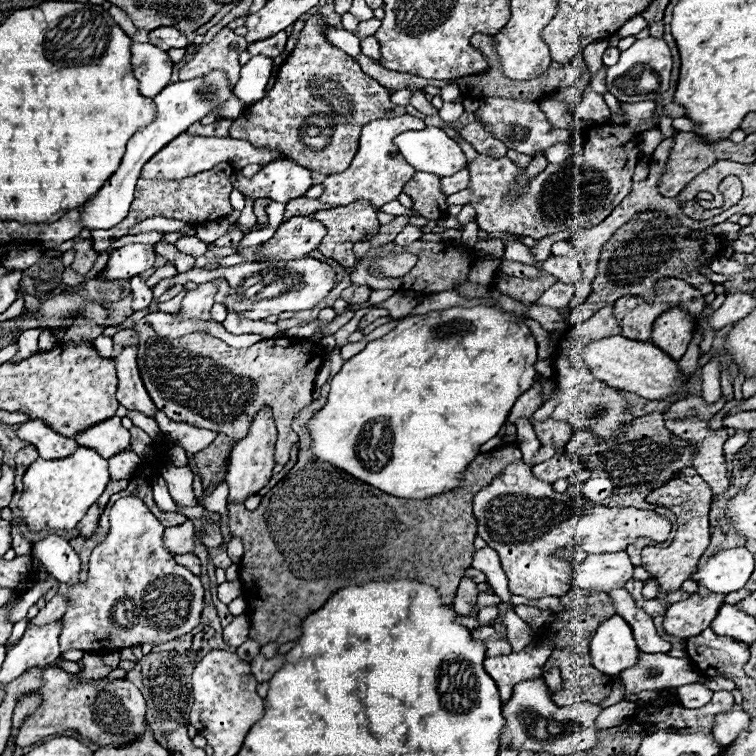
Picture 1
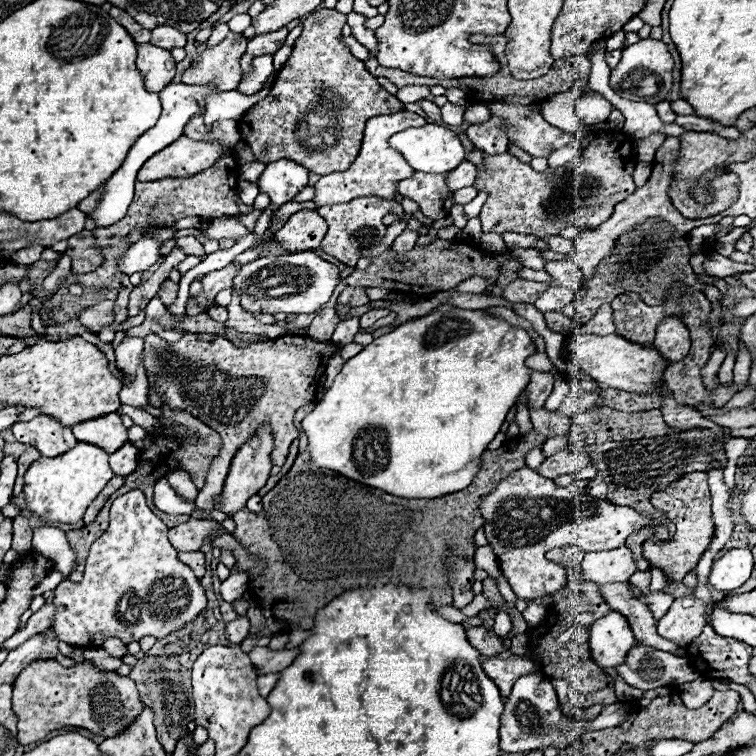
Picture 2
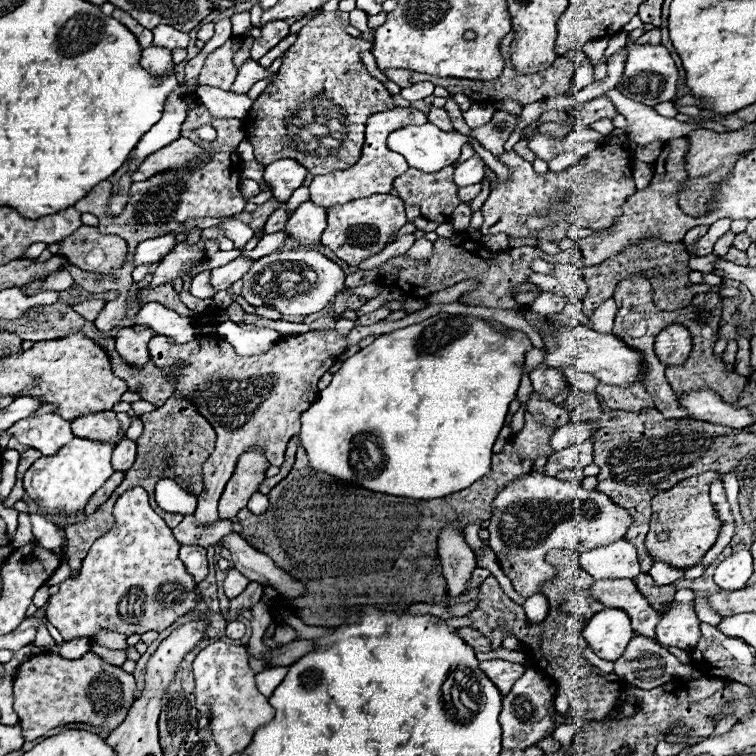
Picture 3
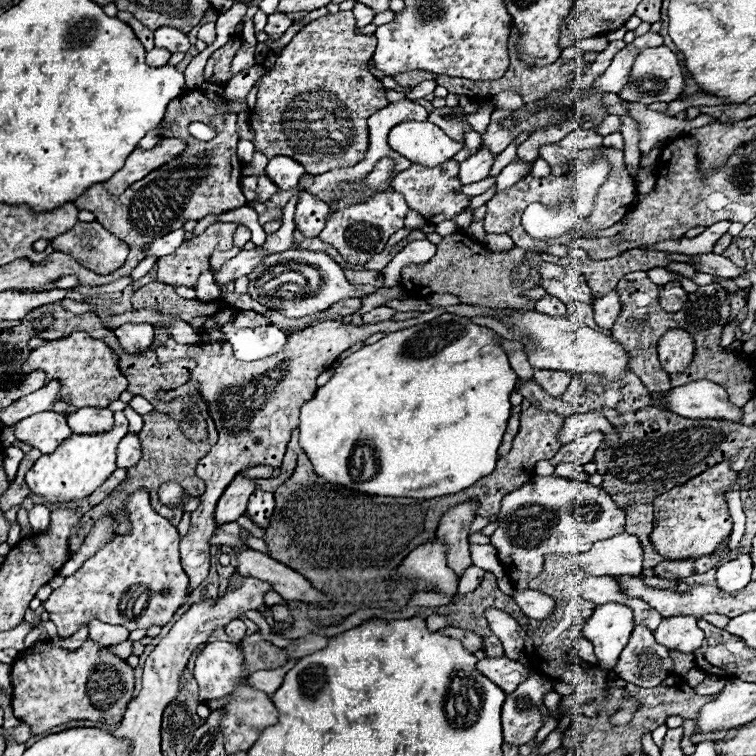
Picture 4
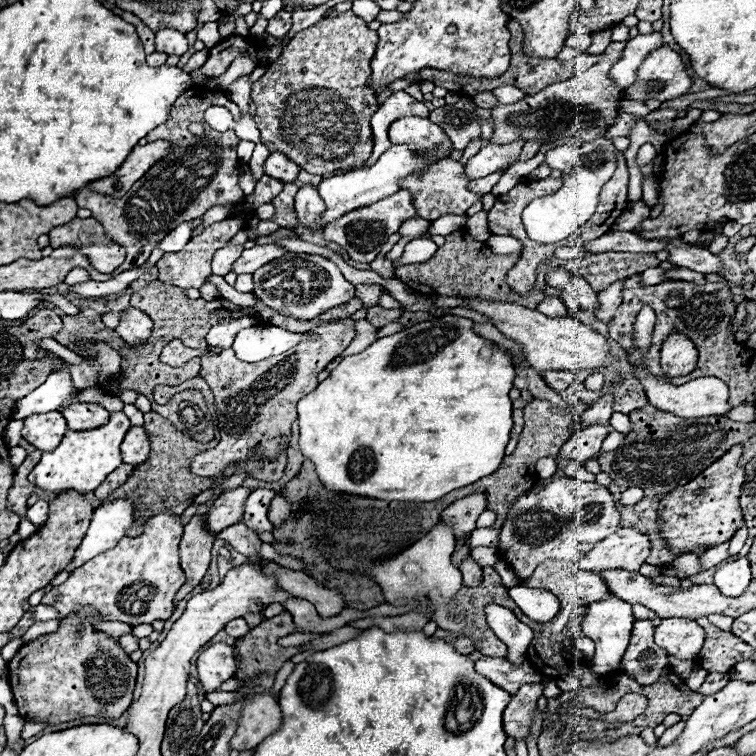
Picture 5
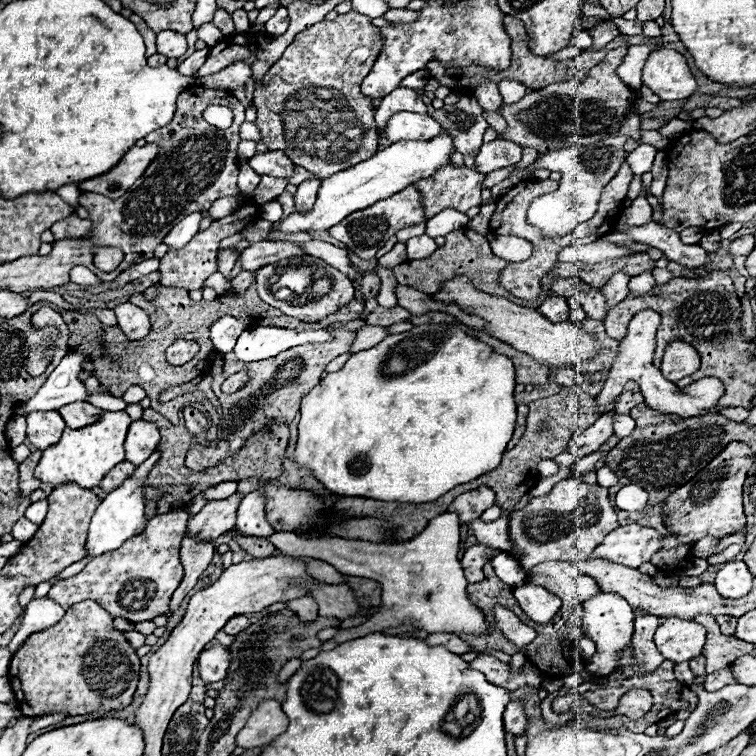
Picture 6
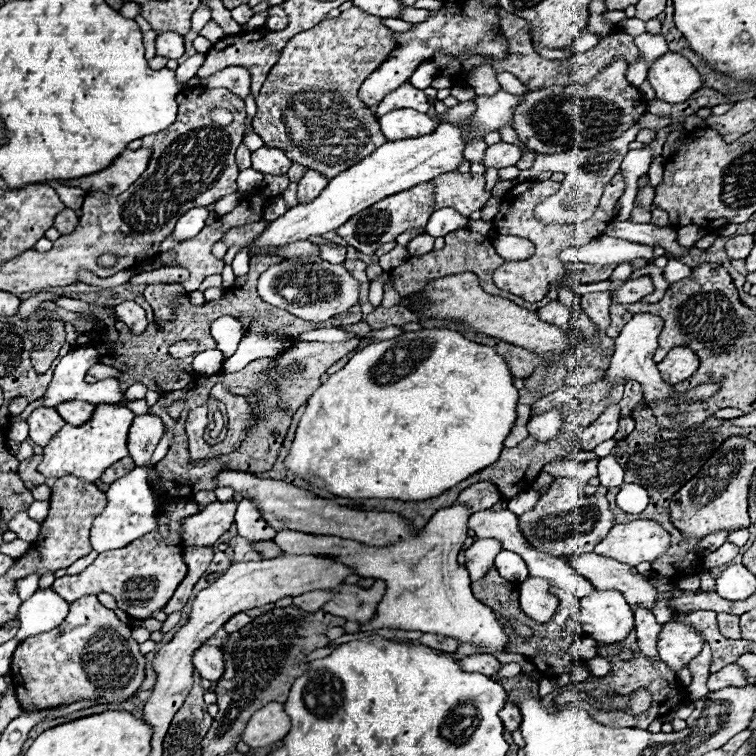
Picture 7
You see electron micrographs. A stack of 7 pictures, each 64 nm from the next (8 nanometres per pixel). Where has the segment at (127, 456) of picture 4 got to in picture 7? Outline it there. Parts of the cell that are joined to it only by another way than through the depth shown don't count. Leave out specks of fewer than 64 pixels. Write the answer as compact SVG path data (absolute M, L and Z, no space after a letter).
M140 414L132 422L128 434L128 450L136 466L146 466L152 460L152 452L164 434L164 422L154 414Z

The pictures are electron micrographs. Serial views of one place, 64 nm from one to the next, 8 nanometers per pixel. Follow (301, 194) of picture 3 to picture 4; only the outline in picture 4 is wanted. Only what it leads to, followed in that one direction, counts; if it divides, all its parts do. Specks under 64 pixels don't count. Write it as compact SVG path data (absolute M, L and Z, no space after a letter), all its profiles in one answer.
M299 193L295 194L288 204L285 206L283 210L282 217L282 226L280 226L280 230L278 232L274 232L274 234L270 234L268 238L266 238L266 242L264 242L264 250L268 250L268 252L282 252L282 250L292 250L292 248L300 248L300 246L296 246L293 240L293 232L294 232L294 214L296 209L296 204L299 200Z

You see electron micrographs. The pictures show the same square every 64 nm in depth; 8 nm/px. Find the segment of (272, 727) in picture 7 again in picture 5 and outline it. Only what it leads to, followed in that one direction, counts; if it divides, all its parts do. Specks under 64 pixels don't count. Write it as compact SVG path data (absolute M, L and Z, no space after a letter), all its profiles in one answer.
M256 694L244 706L244 718L240 718L240 728L230 740L232 750L252 750L270 734L278 732L282 726L282 710L278 700L268 694Z

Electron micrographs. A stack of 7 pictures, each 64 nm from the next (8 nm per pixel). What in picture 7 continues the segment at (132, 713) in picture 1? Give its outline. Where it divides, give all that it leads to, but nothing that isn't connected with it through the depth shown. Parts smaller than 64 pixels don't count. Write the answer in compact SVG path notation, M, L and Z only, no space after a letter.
M82 596L70 604L66 620L48 632L28 636L14 652L10 676L22 710L44 710L76 700L104 698L104 702L126 702L146 676L146 658L132 638L132 628L118 620L96 596Z

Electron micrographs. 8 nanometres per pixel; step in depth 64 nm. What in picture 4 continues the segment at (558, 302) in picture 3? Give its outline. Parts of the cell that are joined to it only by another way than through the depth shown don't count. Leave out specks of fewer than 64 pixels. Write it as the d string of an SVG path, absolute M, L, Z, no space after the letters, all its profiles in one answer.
M546 294L544 298L540 298L536 302L534 310L540 312L540 314L548 314L548 316L564 316L566 314L566 306L558 298L554 298L550 294Z

